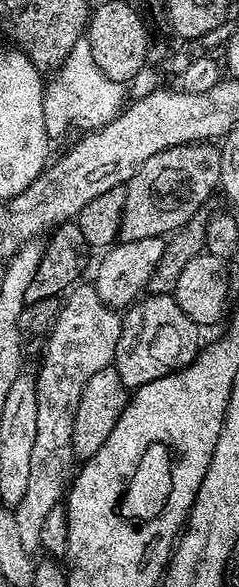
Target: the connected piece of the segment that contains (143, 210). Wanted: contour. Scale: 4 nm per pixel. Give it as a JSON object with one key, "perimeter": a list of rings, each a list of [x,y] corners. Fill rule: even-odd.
{"perimeter":[[[192,142],[186,146],[174,146],[168,150],[157,152],[157,156],[149,156],[149,160],[145,160],[145,164],[141,164],[139,171],[125,183],[127,195],[121,216],[118,241],[166,239],[186,225],[192,217],[198,215],[203,210],[201,209],[203,202],[209,201],[211,193],[216,193],[219,186],[219,152],[218,145]]]}

